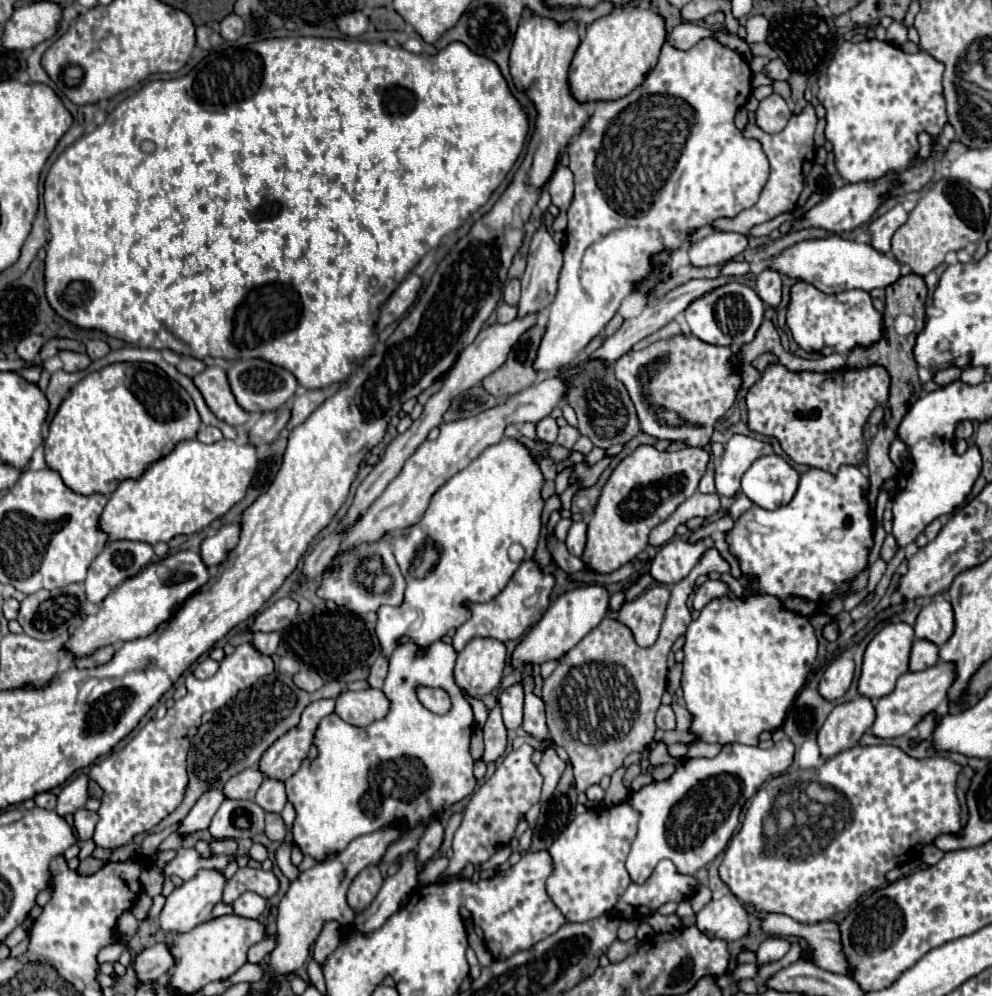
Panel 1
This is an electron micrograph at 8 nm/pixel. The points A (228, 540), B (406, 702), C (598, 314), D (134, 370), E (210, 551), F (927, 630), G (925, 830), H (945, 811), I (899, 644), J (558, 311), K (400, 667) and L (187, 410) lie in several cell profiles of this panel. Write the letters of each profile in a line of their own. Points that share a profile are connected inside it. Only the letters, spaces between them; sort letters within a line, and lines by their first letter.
A E
B K
C J
D L
F
G H
I

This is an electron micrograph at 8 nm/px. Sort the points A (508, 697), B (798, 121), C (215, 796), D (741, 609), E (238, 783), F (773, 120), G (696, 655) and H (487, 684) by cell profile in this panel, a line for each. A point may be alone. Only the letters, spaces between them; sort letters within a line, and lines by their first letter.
A
B
C
D G
E
F
H

